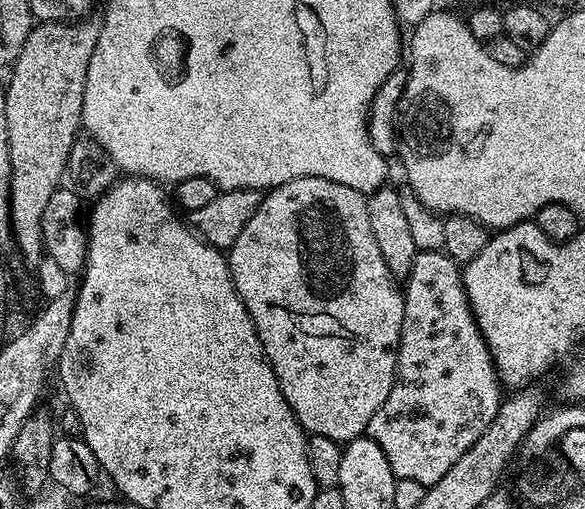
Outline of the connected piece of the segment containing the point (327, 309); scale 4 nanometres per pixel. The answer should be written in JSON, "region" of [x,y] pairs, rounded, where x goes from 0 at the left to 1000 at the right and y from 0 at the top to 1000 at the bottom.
{"region":[[[511,350],[496,354],[480,365],[467,365],[446,387],[441,417],[427,424],[421,448],[400,472],[395,491],[386,499],[393,542],[434,644],[441,652],[441,668],[448,676],[462,723],[468,723],[468,739],[482,762],[482,778],[489,778],[489,794],[513,827],[513,839],[526,853],[564,857],[564,864],[593,872],[617,859],[627,847],[632,825],[639,825],[639,809],[660,794],[660,778],[667,778],[667,762],[677,745],[677,701],[680,676],[687,660],[687,621],[691,619],[691,580],[679,548],[670,544],[667,527],[660,527],[660,511],[653,511],[653,495],[639,472],[639,456],[632,456],[632,424],[629,422],[629,391],[605,369],[591,369],[591,361],[578,361],[556,350]]]}

